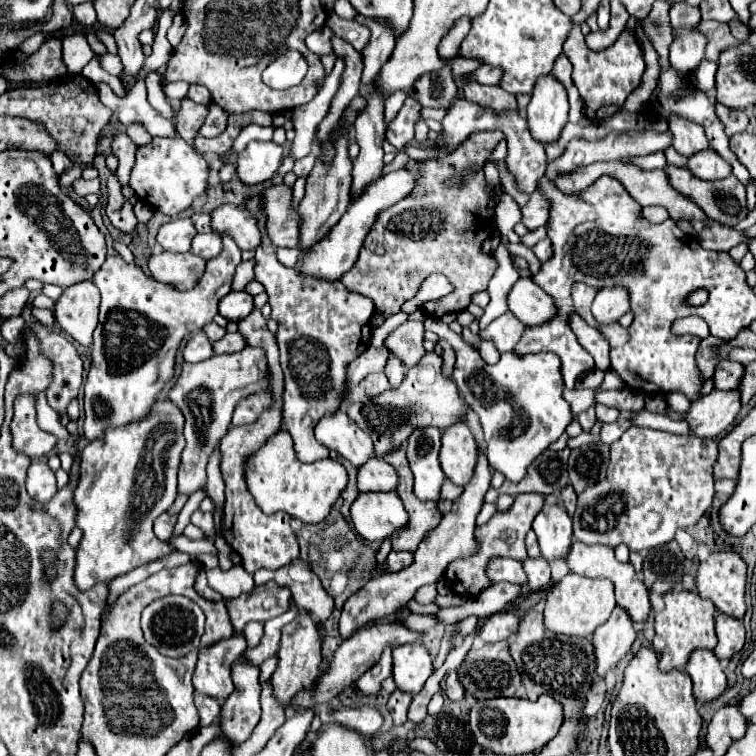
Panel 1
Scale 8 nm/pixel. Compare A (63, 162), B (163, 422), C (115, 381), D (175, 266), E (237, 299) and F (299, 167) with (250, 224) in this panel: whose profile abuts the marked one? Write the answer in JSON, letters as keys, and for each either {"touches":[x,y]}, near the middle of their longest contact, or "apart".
{"A":"apart","B":"apart","C":{"touches":[234,241]},"D":"apart","E":"apart","F":"apart"}

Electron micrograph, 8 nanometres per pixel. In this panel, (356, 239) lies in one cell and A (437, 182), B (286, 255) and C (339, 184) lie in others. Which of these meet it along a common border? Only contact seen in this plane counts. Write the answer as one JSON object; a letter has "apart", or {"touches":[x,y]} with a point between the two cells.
{"A":{"touches":[385,209]},"B":{"touches":[298,260]},"C":{"touches":[329,232]}}

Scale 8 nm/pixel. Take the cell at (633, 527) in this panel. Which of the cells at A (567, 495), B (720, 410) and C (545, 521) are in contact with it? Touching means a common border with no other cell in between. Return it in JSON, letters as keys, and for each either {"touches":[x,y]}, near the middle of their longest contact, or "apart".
{"A":{"touches":[575,506]},"B":{"touches":[705,437]},"C":{"touches":[572,527]}}

